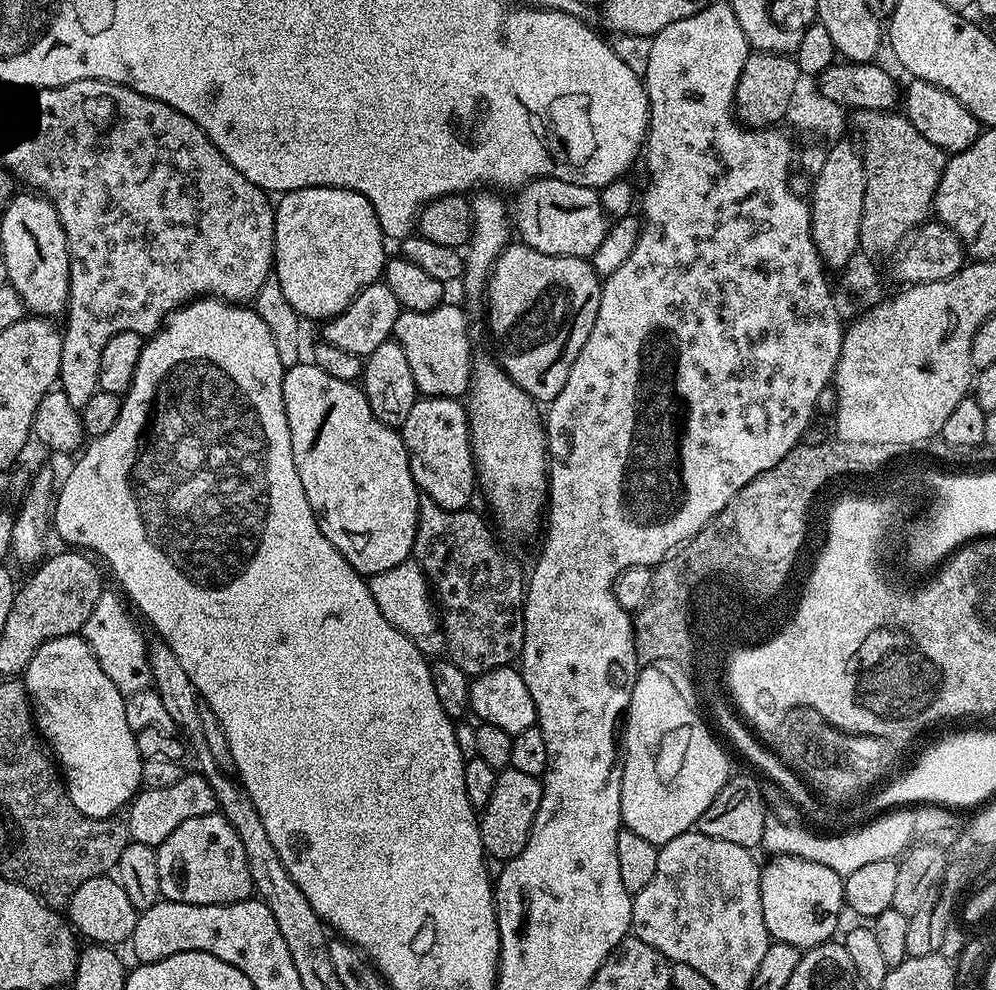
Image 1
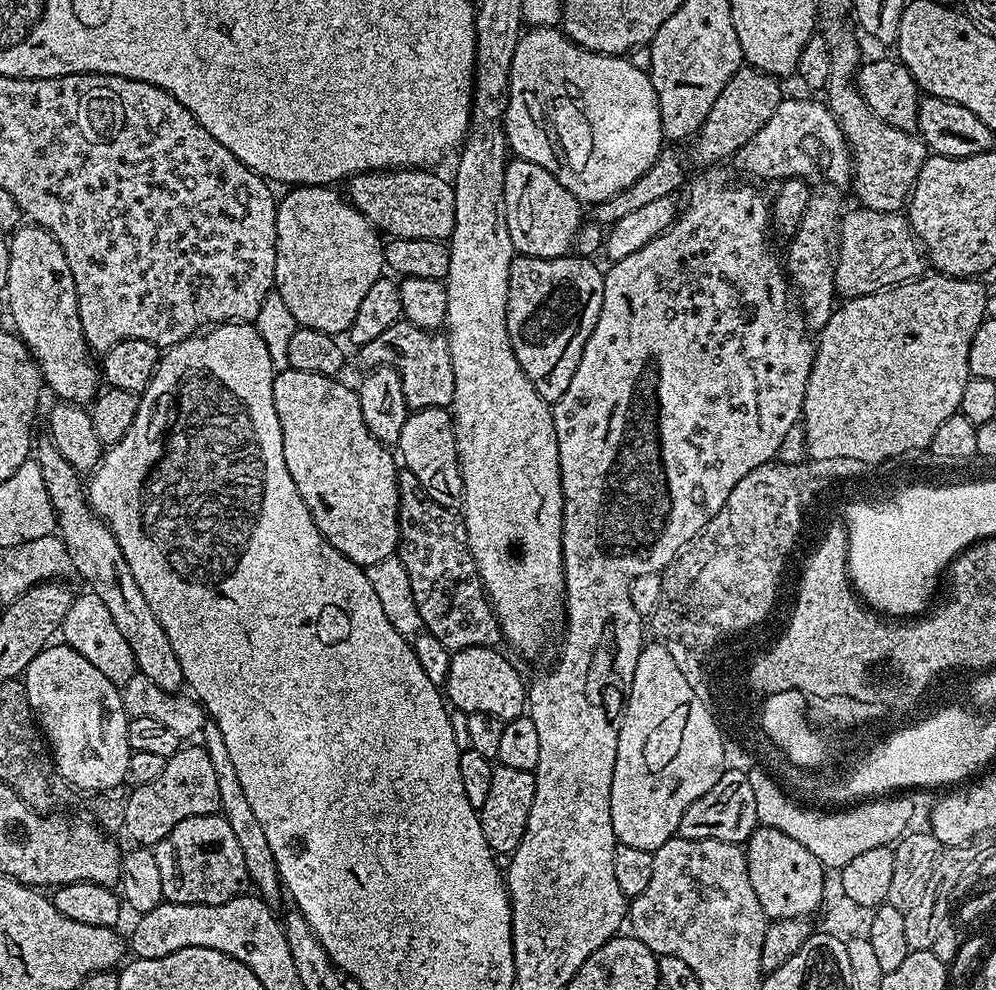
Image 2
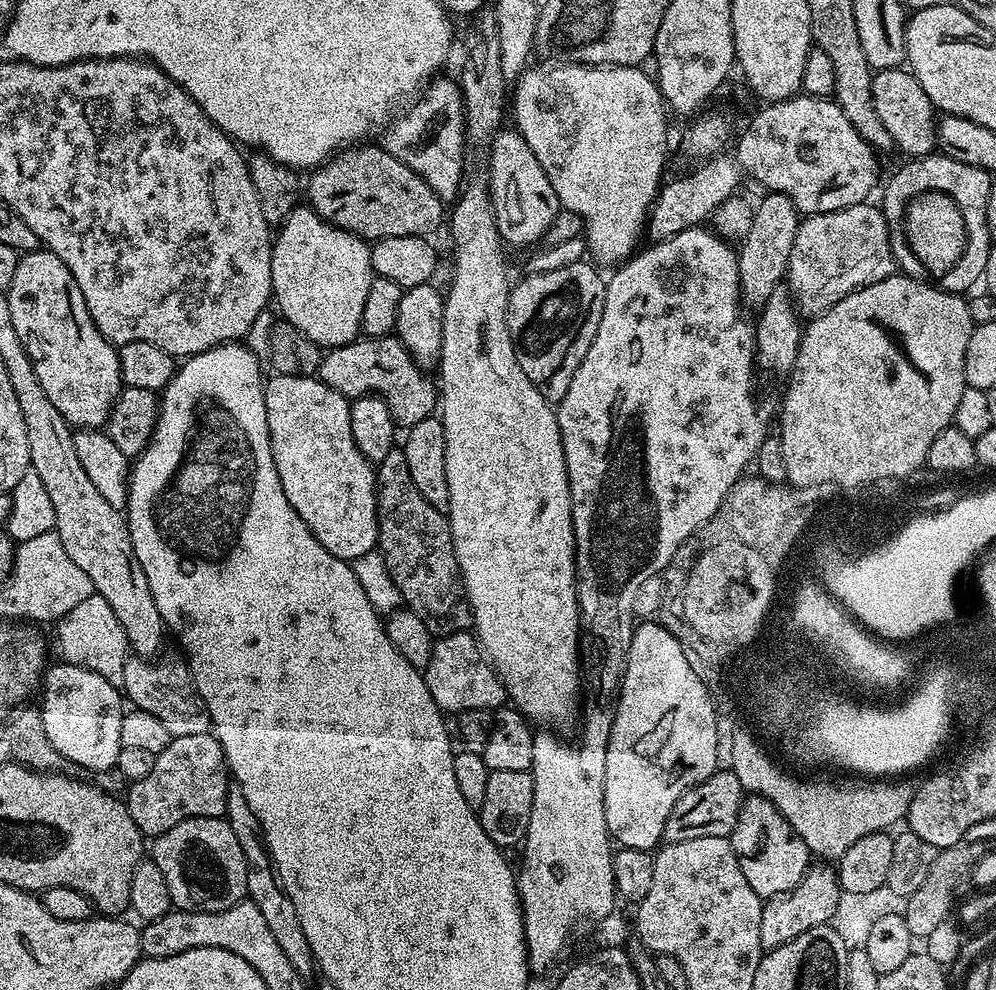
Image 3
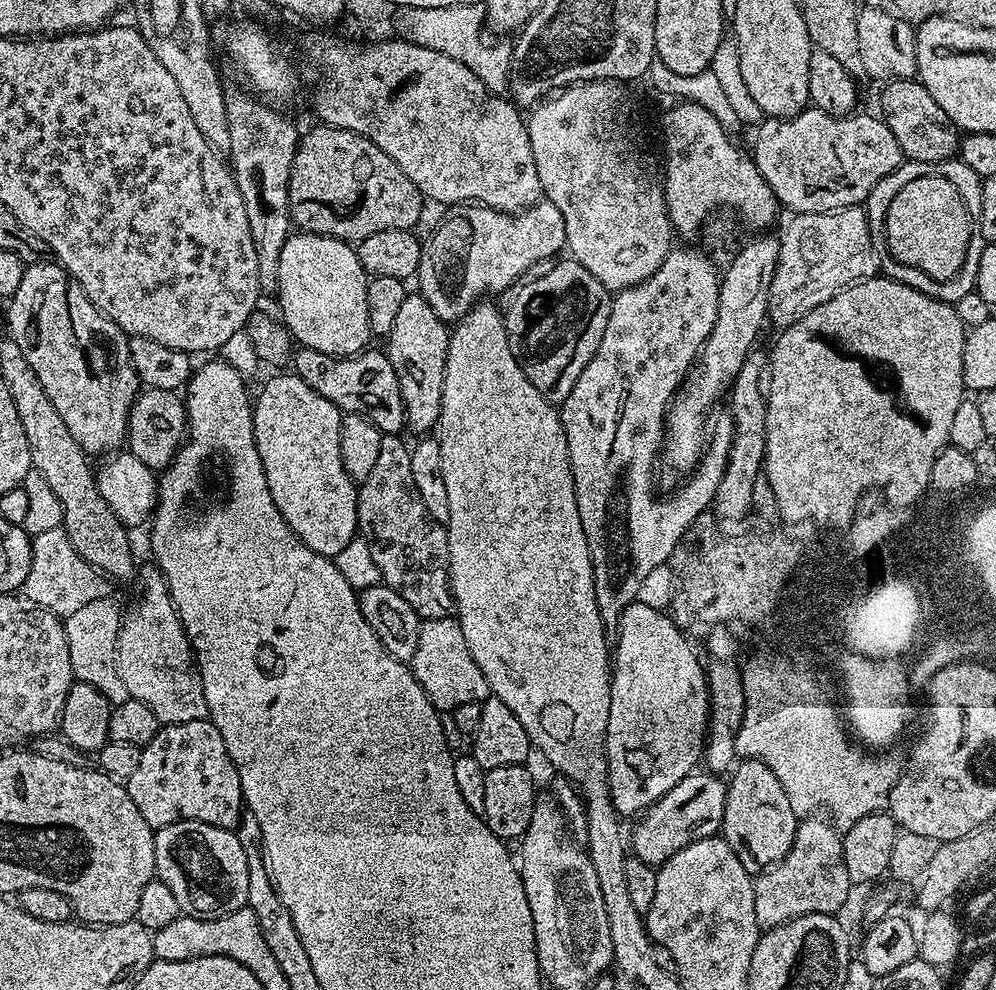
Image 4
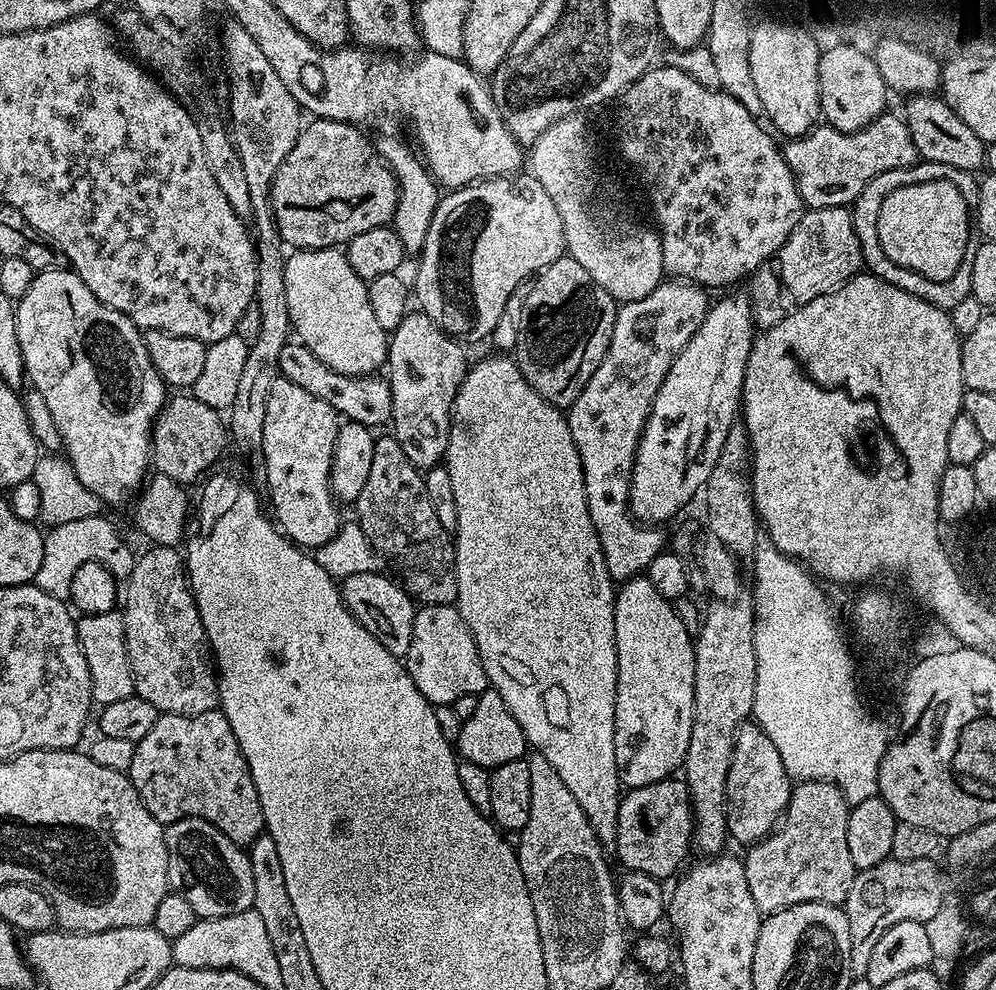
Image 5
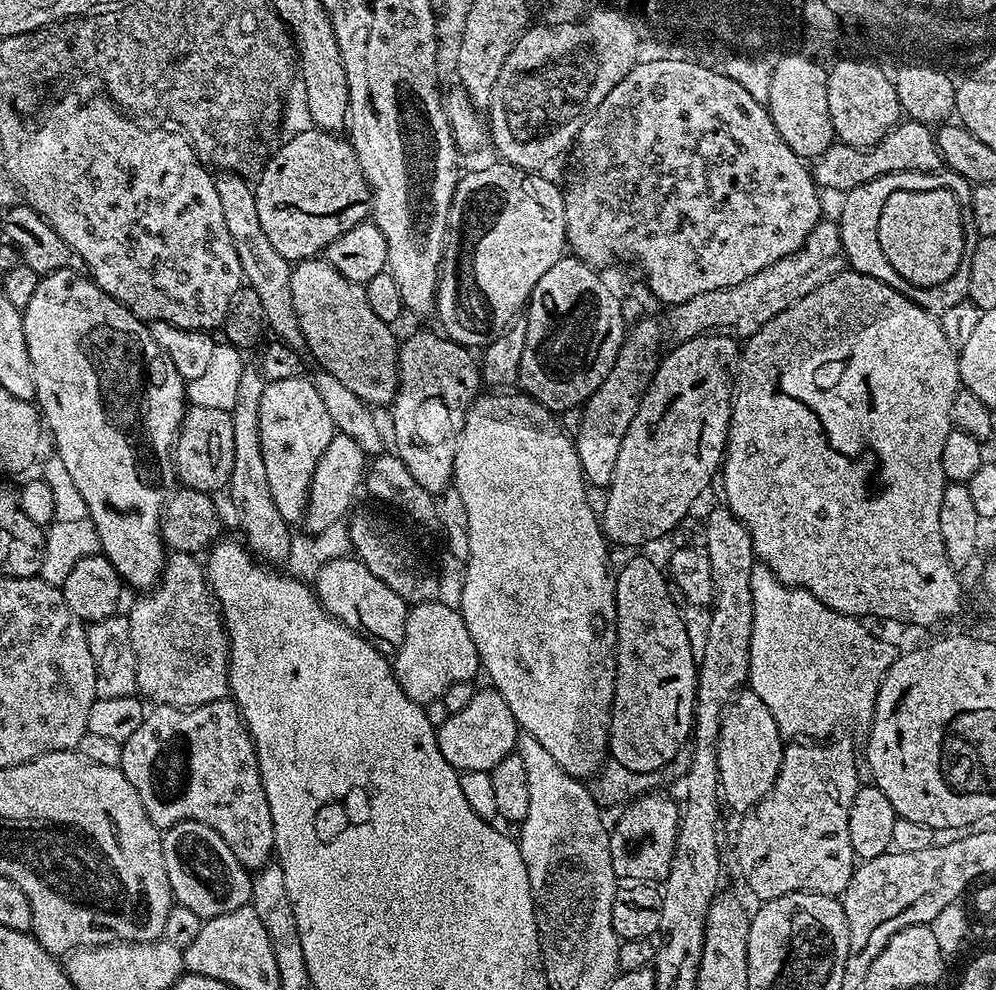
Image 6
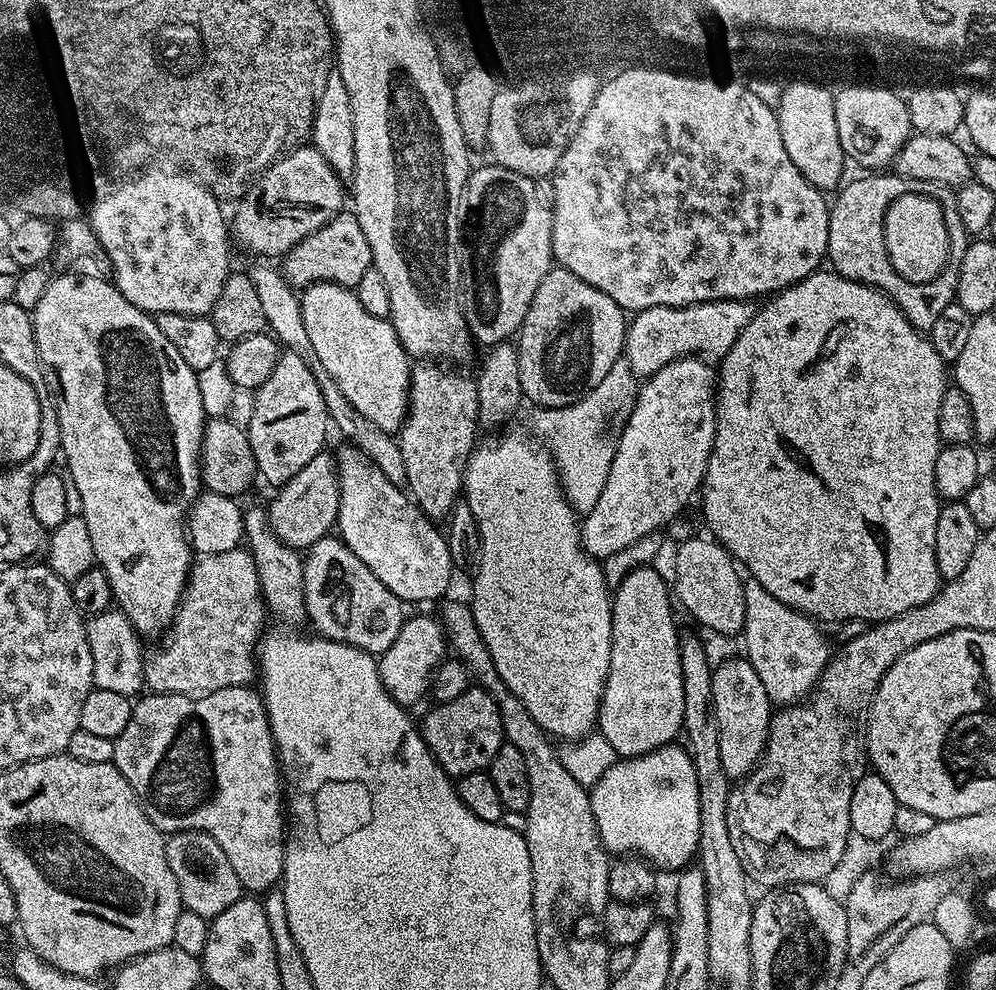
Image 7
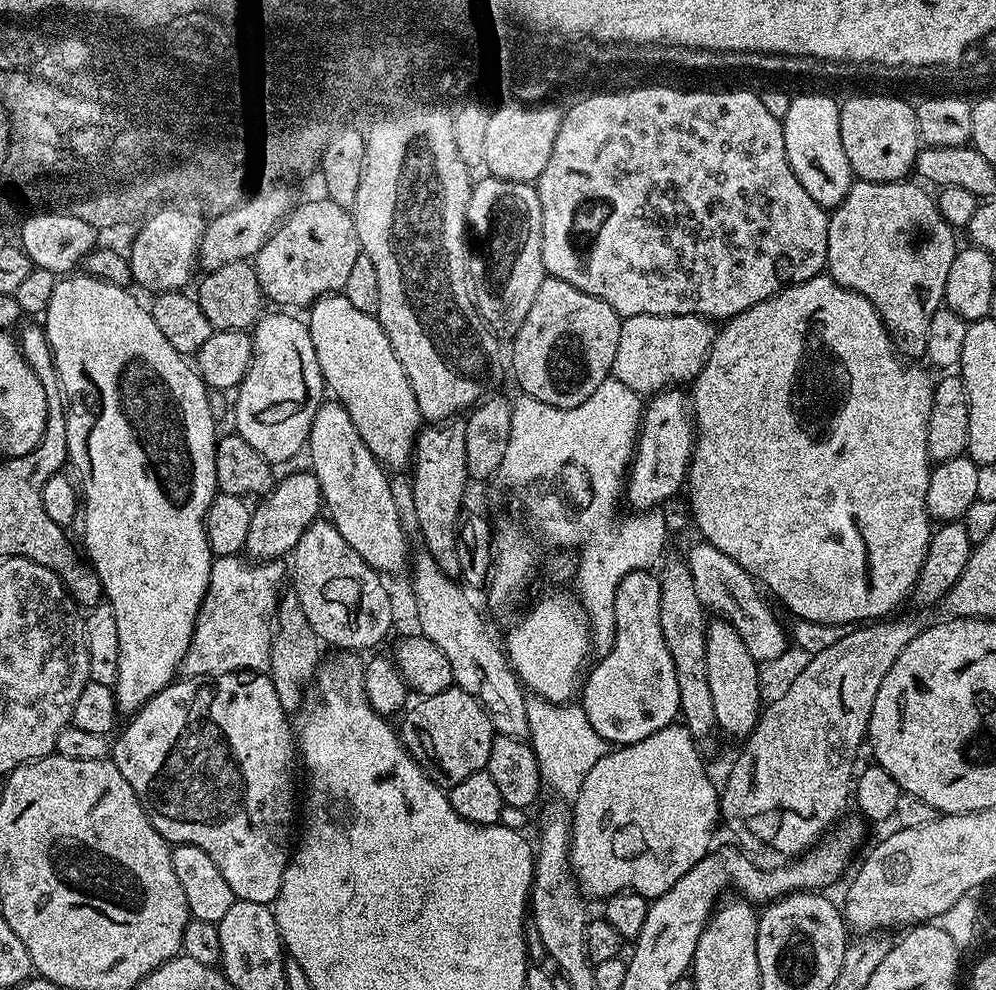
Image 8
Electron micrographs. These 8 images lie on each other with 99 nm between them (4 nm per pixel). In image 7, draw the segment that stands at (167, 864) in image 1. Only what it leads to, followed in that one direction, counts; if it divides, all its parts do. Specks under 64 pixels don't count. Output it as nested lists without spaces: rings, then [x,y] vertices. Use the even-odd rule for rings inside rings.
[[[198,830],[173,832],[164,841],[166,846],[166,862],[170,862],[170,870],[174,870],[174,878],[178,878],[180,903],[194,914],[202,914],[212,921],[222,910],[234,906],[242,898],[242,889],[238,882],[238,874],[230,867],[230,861],[222,846],[210,838],[210,834]]]

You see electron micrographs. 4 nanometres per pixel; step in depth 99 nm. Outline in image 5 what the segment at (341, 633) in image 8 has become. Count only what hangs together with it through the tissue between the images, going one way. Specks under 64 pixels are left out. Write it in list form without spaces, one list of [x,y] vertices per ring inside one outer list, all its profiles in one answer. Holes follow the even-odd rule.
[[[380,572],[350,574],[339,585],[340,597],[352,617],[366,626],[366,630],[370,630],[370,634],[390,650],[390,654],[404,658],[408,655],[410,638],[414,634],[417,605],[391,575],[384,575]]]

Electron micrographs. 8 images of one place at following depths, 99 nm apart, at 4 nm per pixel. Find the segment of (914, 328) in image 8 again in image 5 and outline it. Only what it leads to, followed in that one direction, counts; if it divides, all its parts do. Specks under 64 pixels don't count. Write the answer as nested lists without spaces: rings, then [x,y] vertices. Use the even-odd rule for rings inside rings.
[[[920,160],[908,168],[899,168],[890,170],[886,174],[878,174],[865,188],[859,192],[856,199],[850,205],[852,221],[854,222],[854,234],[858,234],[858,242],[862,246],[862,258],[864,259],[863,267],[871,275],[876,276],[879,280],[890,282],[890,286],[898,286],[898,290],[906,290],[911,296],[922,298],[939,308],[950,310],[972,294],[970,286],[972,267],[974,267],[974,254],[978,254],[978,243],[972,242],[962,257],[962,262],[958,265],[958,270],[950,275],[946,281],[930,281],[924,278],[922,274],[912,273],[910,269],[904,269],[900,265],[888,260],[883,253],[882,245],[878,238],[878,212],[882,207],[882,202],[891,191],[898,190],[907,184],[930,182],[934,179],[946,179],[958,188],[962,198],[969,202],[974,202],[978,198],[980,189],[980,180],[975,175],[966,170],[958,170],[958,166],[946,166],[942,162],[930,162],[929,160]]]

